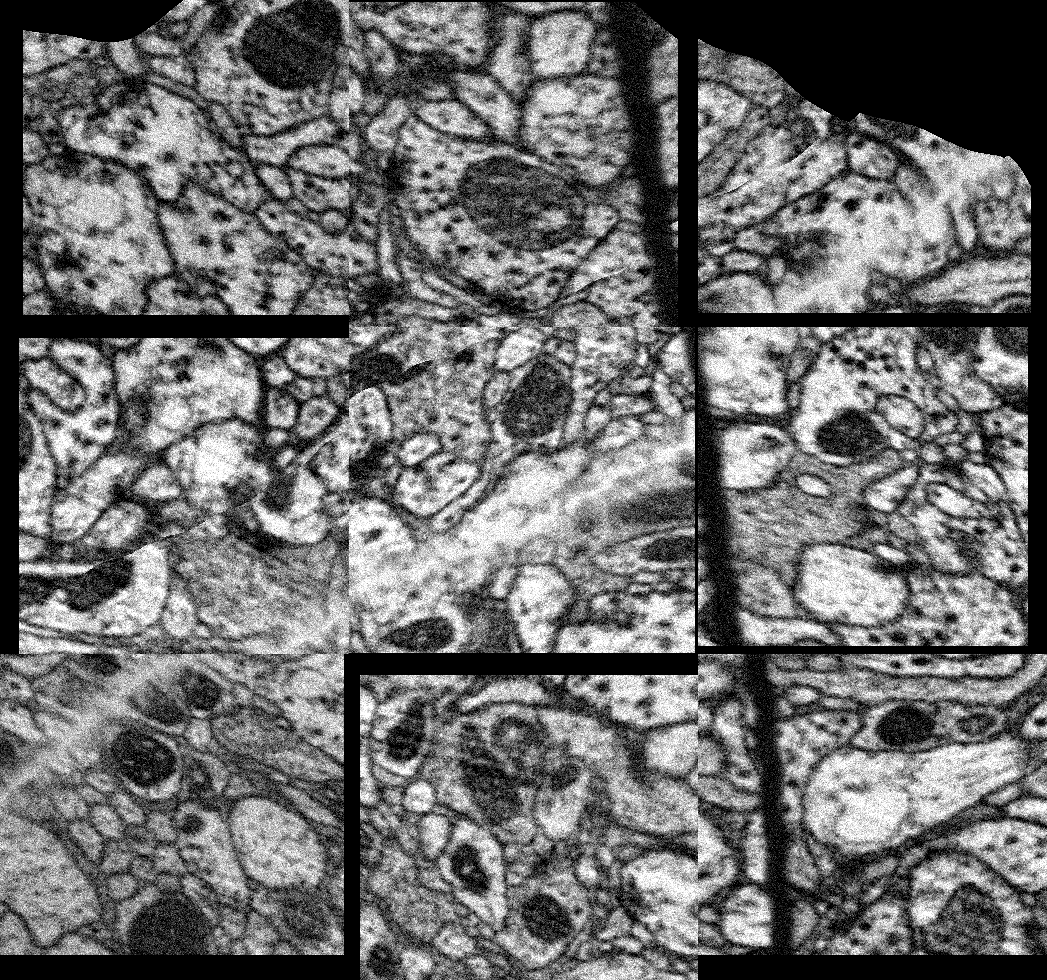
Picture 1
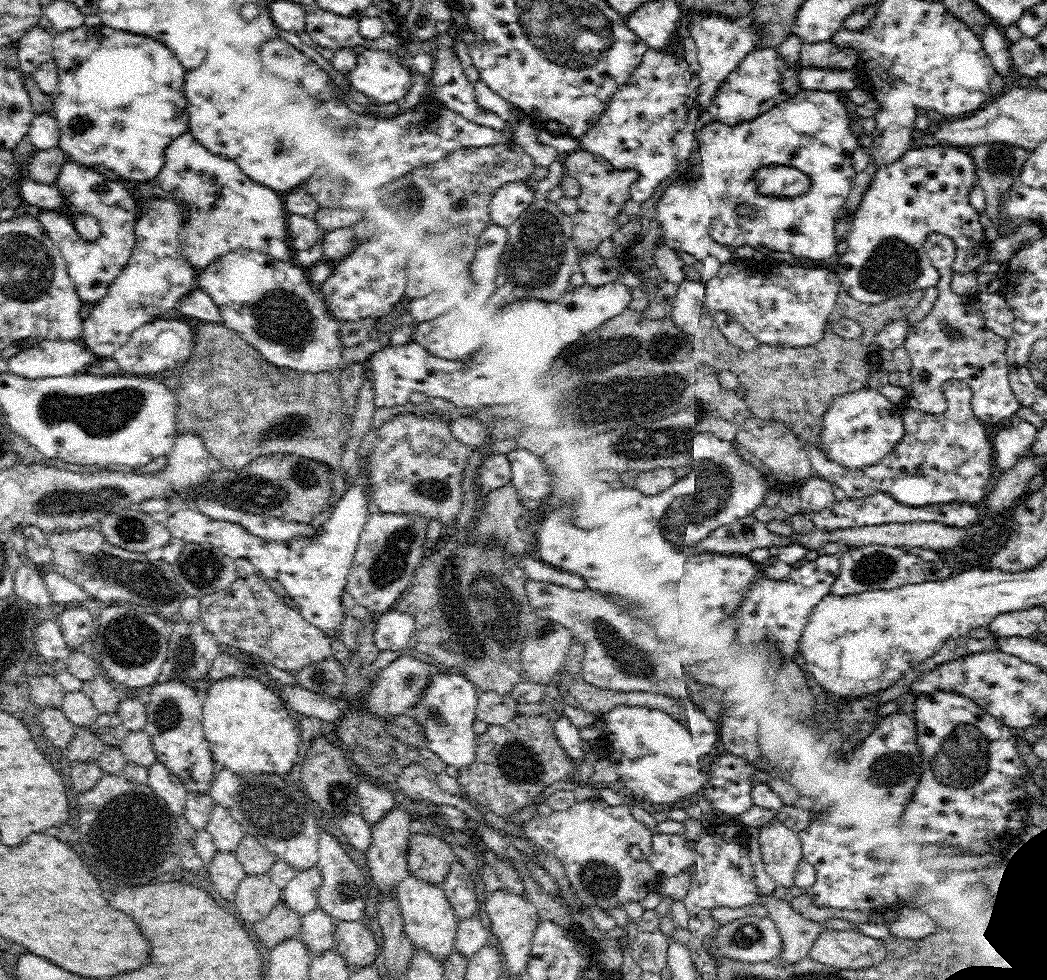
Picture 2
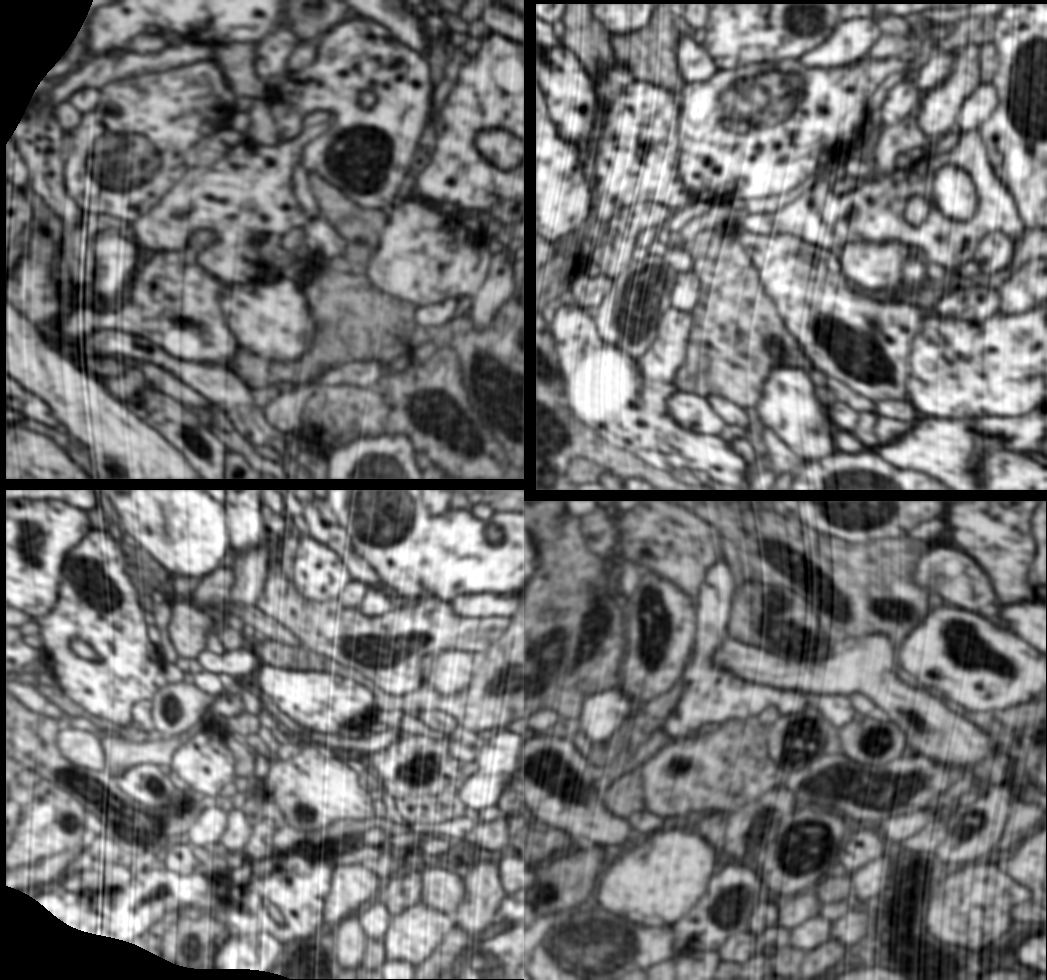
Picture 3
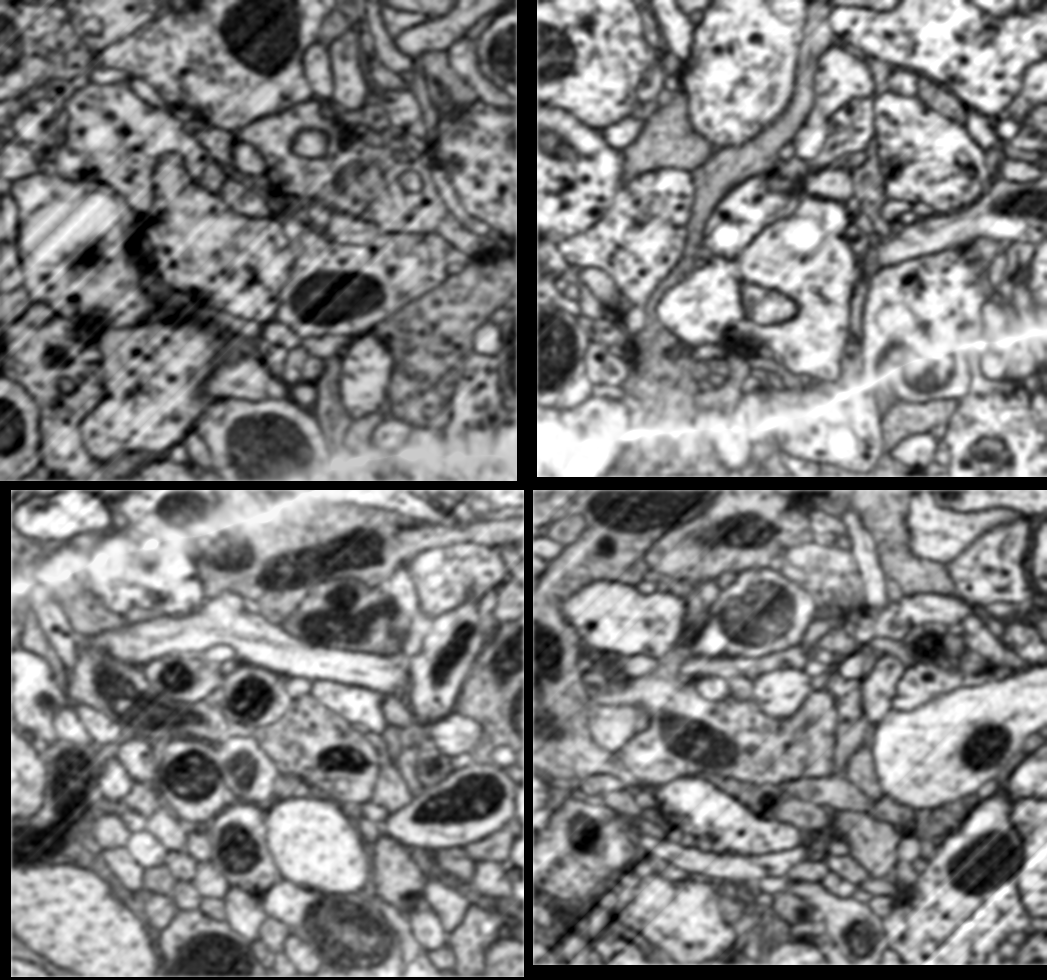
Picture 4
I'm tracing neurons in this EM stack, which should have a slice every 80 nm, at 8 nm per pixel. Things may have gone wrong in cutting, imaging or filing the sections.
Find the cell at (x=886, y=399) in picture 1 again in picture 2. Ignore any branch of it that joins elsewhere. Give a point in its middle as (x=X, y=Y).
(x=975, y=355)

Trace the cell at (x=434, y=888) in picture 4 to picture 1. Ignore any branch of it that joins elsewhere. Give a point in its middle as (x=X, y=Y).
(x=416, y=966)

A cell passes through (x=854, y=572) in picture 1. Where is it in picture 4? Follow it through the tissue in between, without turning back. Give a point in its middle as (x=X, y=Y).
(x=938, y=534)

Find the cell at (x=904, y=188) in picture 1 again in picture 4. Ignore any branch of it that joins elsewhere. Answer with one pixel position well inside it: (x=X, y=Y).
(x=948, y=105)

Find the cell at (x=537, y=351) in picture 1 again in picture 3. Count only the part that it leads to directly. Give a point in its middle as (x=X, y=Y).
(x=685, y=292)

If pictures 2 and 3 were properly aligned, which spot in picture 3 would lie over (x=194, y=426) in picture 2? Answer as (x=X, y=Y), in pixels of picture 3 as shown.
(x=890, y=619)

